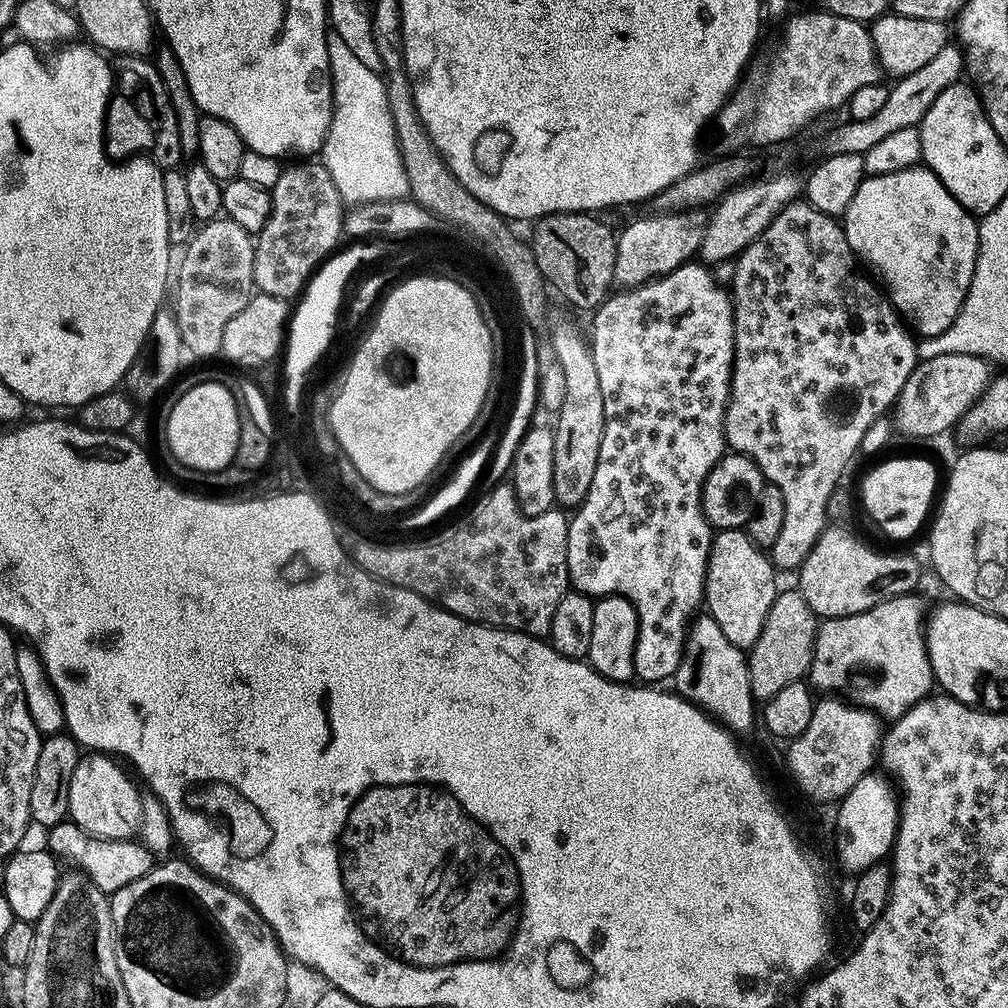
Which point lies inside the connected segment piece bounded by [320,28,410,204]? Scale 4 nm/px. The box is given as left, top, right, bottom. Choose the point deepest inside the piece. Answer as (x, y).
(360, 145)

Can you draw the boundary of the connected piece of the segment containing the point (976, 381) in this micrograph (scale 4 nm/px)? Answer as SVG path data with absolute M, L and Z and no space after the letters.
M938 354L934 358L926 358L917 363L915 370L906 378L906 386L902 386L900 397L894 405L894 428L897 433L904 436L917 436L924 440L927 436L940 436L944 431L955 429L966 410L970 408L976 399L988 389L988 382L994 372L990 370L989 361L974 354Z

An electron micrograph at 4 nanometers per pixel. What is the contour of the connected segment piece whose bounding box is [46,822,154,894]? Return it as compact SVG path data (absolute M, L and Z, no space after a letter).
M71 822L56 824L47 829L48 843L46 848L57 861L68 863L73 869L84 872L98 886L98 890L114 893L122 890L122 886L130 886L130 882L138 882L142 874L146 874L154 866L153 853L139 839L107 840L83 832L78 825Z

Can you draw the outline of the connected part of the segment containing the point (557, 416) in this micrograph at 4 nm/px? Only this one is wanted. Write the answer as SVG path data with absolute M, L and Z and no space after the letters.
M558 323L552 332L554 356L565 375L566 398L554 413L554 488L555 503L561 509L572 510L584 500L597 466L598 450L604 433L604 403L602 386L598 382L591 349L587 341L568 324Z

